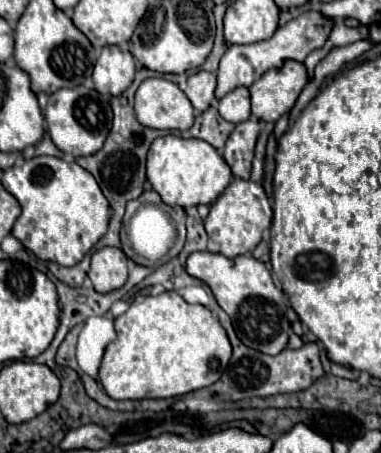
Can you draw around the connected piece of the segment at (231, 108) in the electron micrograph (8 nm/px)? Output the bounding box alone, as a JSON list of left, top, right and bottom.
[219,87,251,123]

